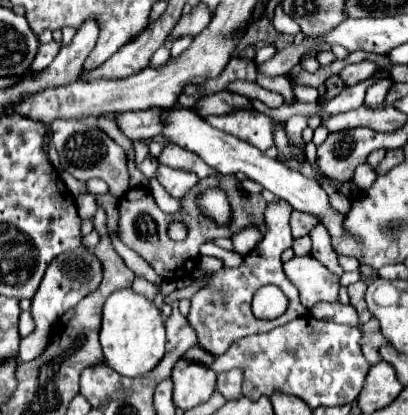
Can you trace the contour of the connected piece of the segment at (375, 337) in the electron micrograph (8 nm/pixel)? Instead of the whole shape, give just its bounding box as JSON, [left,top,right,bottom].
[360,318,388,364]

